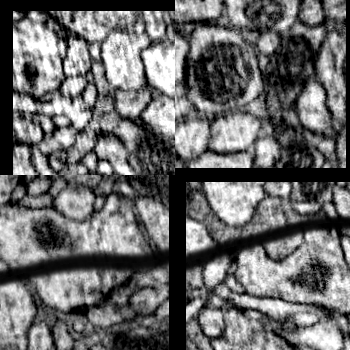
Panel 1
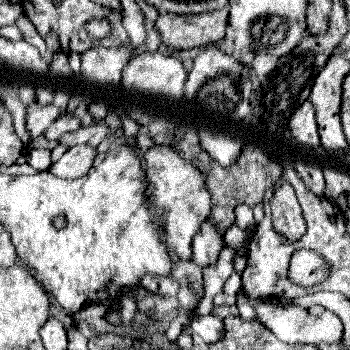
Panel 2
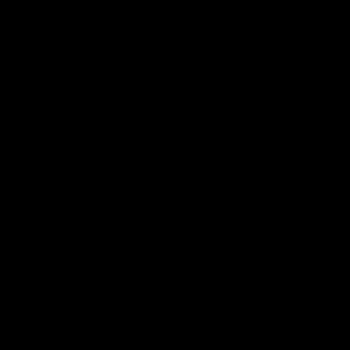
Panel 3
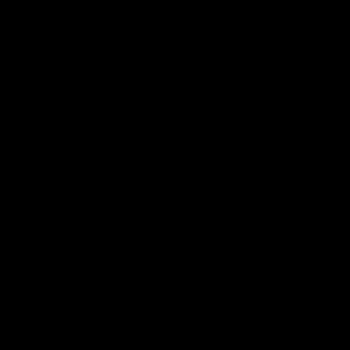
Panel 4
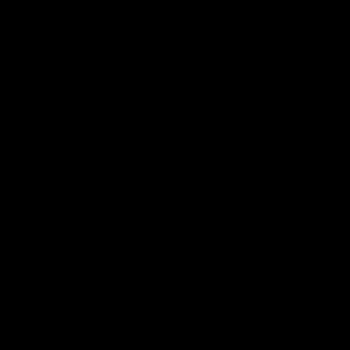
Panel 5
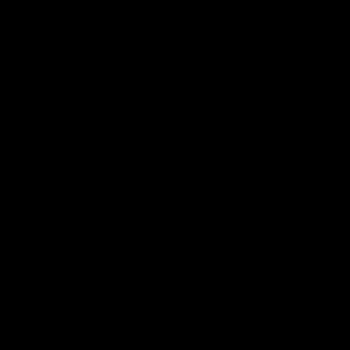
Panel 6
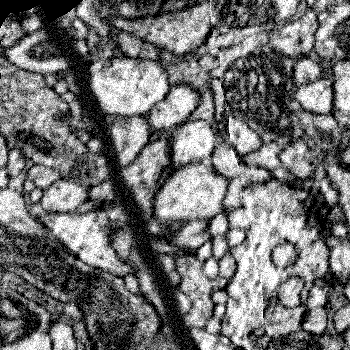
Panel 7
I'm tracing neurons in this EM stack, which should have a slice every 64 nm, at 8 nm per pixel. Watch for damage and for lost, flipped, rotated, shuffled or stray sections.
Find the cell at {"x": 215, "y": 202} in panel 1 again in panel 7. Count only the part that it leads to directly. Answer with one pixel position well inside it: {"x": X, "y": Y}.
{"x": 190, "y": 193}

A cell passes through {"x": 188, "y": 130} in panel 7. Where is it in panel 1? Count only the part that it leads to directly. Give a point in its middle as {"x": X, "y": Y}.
{"x": 233, "y": 133}

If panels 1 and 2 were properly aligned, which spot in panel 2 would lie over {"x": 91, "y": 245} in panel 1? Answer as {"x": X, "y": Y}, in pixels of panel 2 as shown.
{"x": 89, "y": 195}

